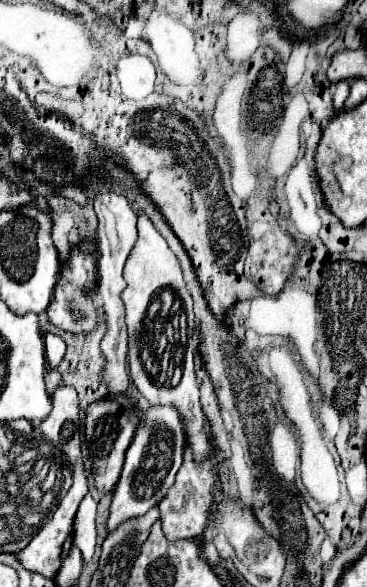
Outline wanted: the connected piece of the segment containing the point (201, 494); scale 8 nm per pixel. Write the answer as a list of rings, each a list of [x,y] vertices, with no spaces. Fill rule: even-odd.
[[[184,449],[184,463],[176,475],[174,485],[168,489],[164,499],[160,499],[158,509],[160,509],[160,521],[164,527],[164,533],[170,541],[174,539],[198,539],[204,533],[206,523],[210,521],[212,515],[212,503],[214,503],[214,467],[216,459],[208,459],[204,463],[196,463],[192,457],[190,449]],[[184,489],[184,495],[182,495]]]

